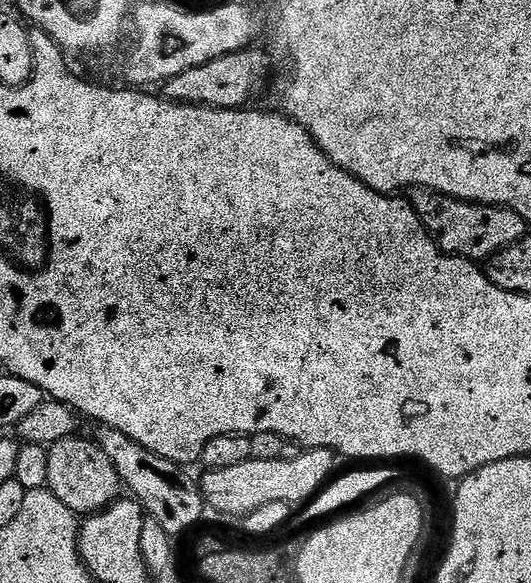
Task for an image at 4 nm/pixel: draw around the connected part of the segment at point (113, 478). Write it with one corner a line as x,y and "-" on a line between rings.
72,438
51,445
47,487
69,510
76,514
94,514
114,504
121,496
121,481
113,462
105,458
99,445
90,439

